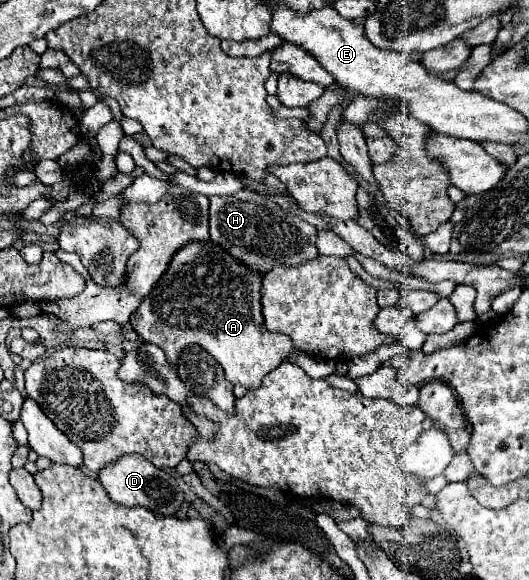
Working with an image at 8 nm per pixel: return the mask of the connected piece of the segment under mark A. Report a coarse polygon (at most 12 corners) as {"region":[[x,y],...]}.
{"region":[[210,240],[174,254],[132,314],[174,366],[196,342],[258,388],[302,354],[268,334],[262,274]]}

